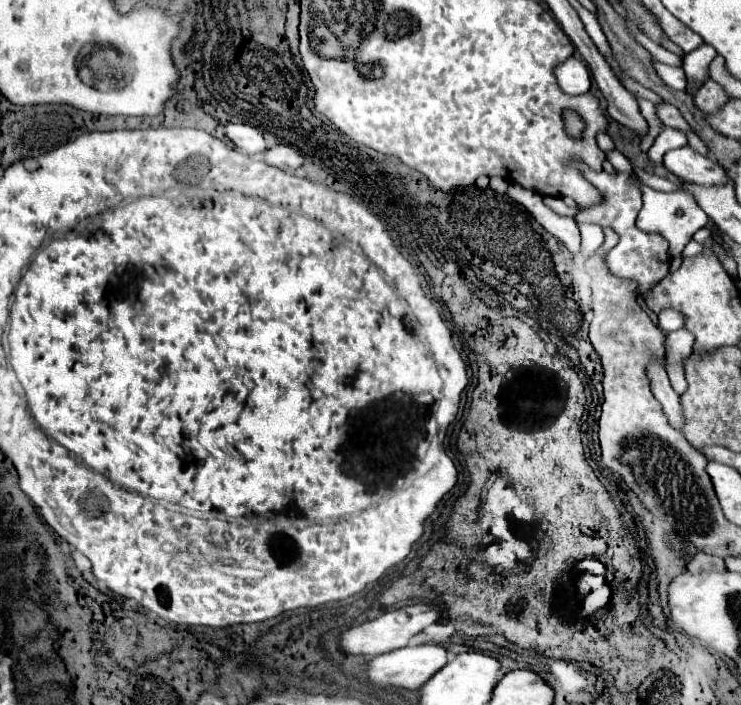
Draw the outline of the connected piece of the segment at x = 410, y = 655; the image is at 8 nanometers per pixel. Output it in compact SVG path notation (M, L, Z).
M417 645L417 647L403 647L391 653L383 653L373 657L367 667L369 679L379 687L405 687L405 689L419 689L423 687L445 663L449 661L449 653L441 645Z

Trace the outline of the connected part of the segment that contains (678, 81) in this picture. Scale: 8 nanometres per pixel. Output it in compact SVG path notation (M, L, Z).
M653 59L653 65L655 65L657 73L663 77L663 81L665 81L671 89L685 91L685 87L687 87L687 79L685 79L683 69L679 69L679 67L669 67L669 65L659 63L659 61L655 61L655 59Z

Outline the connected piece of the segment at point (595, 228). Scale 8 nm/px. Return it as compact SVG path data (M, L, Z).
M579 223L579 229L581 229L581 239L583 239L581 241L583 257L587 259L603 243L603 231L599 225L593 225L593 223Z

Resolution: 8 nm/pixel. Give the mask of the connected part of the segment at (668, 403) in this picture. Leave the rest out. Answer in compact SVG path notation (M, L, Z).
M651 363L647 371L649 371L649 377L653 381L653 393L655 393L657 401L663 405L663 411L669 419L669 425L677 431L683 431L685 417L683 417L683 411L681 411L679 395L671 389L667 373L663 371L663 367L659 363Z

